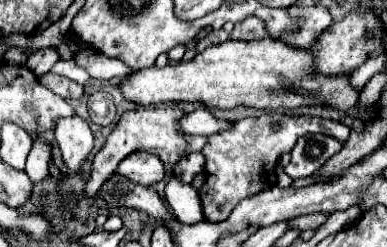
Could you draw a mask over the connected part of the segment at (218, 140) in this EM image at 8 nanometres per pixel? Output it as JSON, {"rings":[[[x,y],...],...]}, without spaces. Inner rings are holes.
{"rings":[[[261,114],[257,118],[245,118],[233,124],[231,130],[213,134],[207,138],[201,150],[207,158],[205,182],[199,188],[199,198],[203,204],[203,214],[209,222],[221,222],[229,212],[245,198],[257,192],[269,190],[277,182],[277,162],[285,152],[291,152],[297,138],[307,132],[323,132],[345,142],[349,138],[349,128],[337,120],[325,120],[315,116],[289,116],[289,114]]]}

